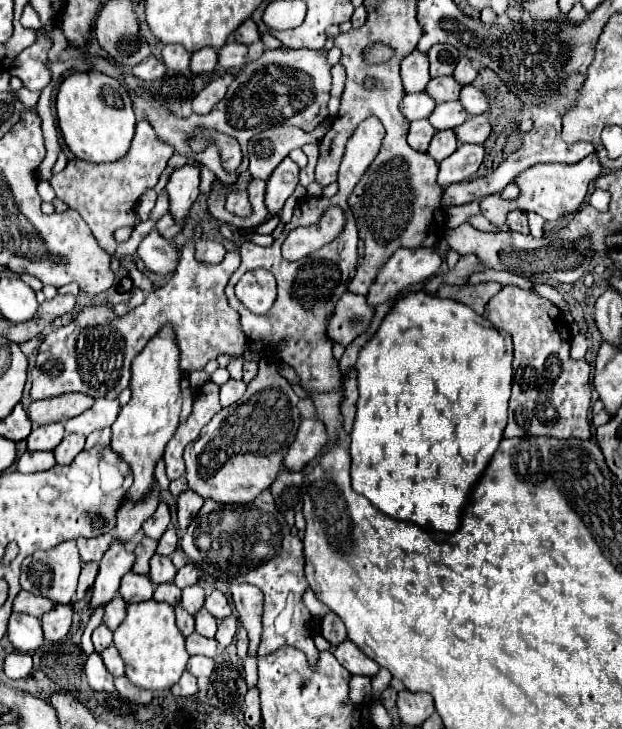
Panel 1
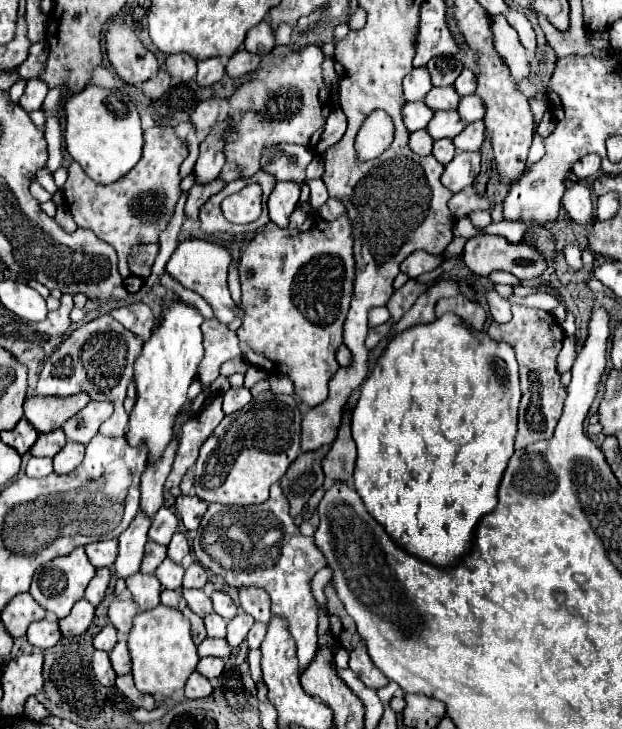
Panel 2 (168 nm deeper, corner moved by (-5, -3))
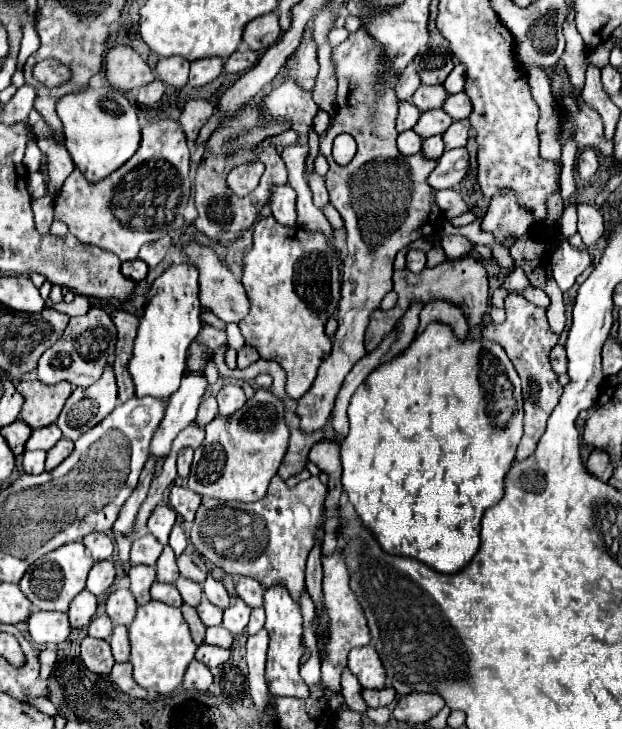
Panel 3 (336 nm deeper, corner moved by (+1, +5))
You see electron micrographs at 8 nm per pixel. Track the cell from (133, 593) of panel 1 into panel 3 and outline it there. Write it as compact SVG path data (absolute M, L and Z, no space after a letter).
M130 566L128 570L128 578L130 578L130 592L134 594L138 604L146 604L150 602L150 586L156 580L156 572L152 566Z

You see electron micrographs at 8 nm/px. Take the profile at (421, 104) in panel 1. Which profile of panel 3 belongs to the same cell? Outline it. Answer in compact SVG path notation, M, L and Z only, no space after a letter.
M400 102L400 110L398 110L398 120L396 120L396 130L398 132L404 132L404 130L410 130L414 128L414 124L418 122L422 110L416 108L416 104L412 102Z

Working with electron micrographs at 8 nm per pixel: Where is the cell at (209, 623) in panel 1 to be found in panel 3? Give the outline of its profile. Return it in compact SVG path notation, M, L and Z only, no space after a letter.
M202 600L202 604L196 610L198 610L204 626L218 626L222 622L222 610L216 608L214 604L210 604L208 600Z

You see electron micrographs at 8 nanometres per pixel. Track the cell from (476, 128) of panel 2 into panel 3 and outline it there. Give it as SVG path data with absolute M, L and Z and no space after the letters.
M468 120L454 122L454 124L442 134L446 148L462 148L462 146L466 146L468 130L470 130L470 122L468 122Z

